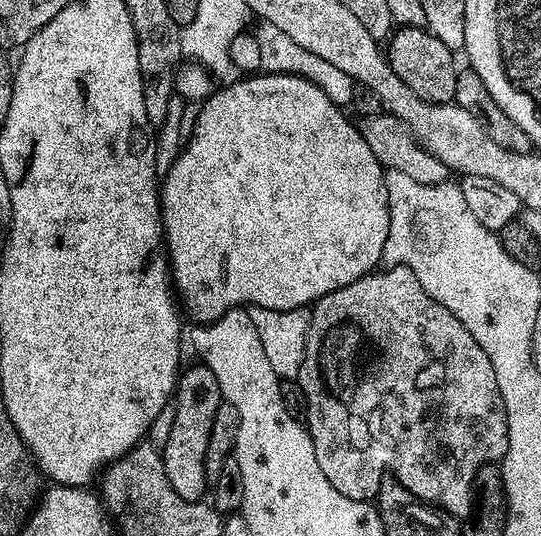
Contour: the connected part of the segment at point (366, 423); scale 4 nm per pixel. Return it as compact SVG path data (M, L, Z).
M390 266L378 269L372 274L355 280L327 296L323 296L312 307L309 315L309 331L307 332L307 344L303 356L303 368L299 372L296 381L303 388L303 396L307 396L307 412L304 421L313 447L315 448L315 460L331 480L331 488L335 492L343 492L351 500L376 499L379 492L381 479L390 474L397 479L403 488L410 490L420 502L427 502L438 511L444 512L450 518L464 520L474 513L475 499L473 496L473 480L481 466L500 463L501 458L507 452L507 412L503 404L503 396L499 392L499 384L495 380L495 368L491 368L491 360L487 360L487 352L475 344L475 336L463 328L443 304L431 300L427 292L423 292L423 284L415 277L415 272L406 266Z

